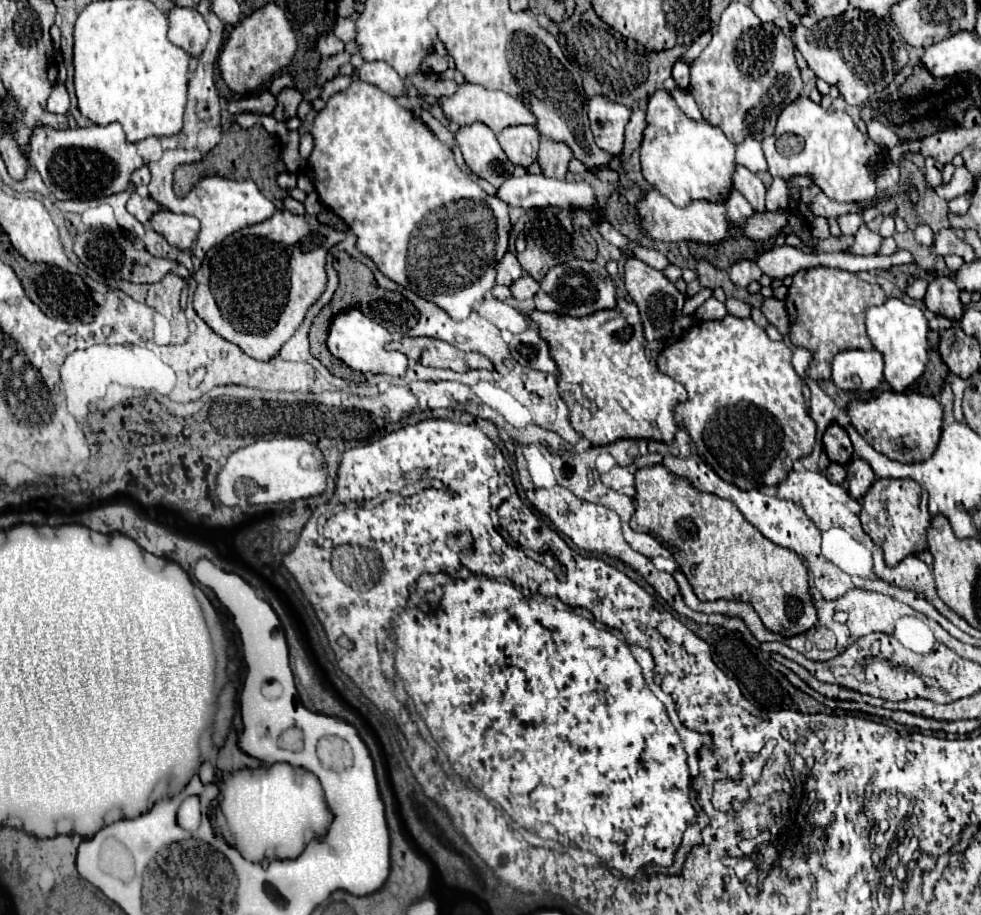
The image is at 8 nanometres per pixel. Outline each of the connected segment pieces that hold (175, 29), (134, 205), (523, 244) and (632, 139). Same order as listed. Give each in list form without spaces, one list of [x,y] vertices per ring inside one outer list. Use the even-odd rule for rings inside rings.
[[[174,6],[168,14],[168,20],[170,20],[170,30],[168,30],[170,42],[186,50],[192,58],[200,58],[210,36],[210,30],[202,14],[196,8]]]
[[[134,194],[134,196],[130,198],[130,202],[128,202],[126,208],[128,208],[128,212],[130,212],[132,216],[136,216],[142,224],[148,224],[150,218],[152,218],[152,214],[160,212],[160,204],[158,204],[158,202],[154,202],[152,198],[140,198],[138,194]]]
[[[532,208],[528,210],[510,232],[510,252],[518,258],[524,272],[538,282],[544,274],[558,264],[564,264],[578,254],[574,252],[574,214],[560,208]]]
[[[636,108],[632,110],[632,118],[626,126],[626,144],[624,144],[624,152],[620,156],[614,156],[614,160],[610,162],[610,168],[612,170],[618,170],[620,168],[620,162],[624,158],[628,158],[634,150],[640,148],[640,142],[644,138],[644,130],[646,130],[648,122],[646,122],[646,110],[644,108]]]

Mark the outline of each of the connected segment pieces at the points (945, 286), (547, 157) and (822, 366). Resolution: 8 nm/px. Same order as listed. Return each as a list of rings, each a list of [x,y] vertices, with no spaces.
[[[934,278],[928,284],[924,304],[934,314],[954,322],[958,322],[964,312],[964,306],[960,302],[960,290],[952,278]]]
[[[550,138],[540,140],[540,152],[538,152],[538,164],[542,168],[542,174],[546,178],[554,180],[566,180],[568,164],[572,160],[572,152],[566,144],[554,142]]]
[[[814,266],[800,270],[794,276],[792,286],[786,296],[786,310],[790,316],[790,342],[792,346],[810,352],[812,360],[808,364],[806,376],[814,380],[830,380],[832,358],[842,350],[870,350],[872,342],[866,334],[864,318],[870,306],[880,306],[886,302],[884,290],[878,284],[868,284],[858,278],[858,274],[844,272],[828,266]]]

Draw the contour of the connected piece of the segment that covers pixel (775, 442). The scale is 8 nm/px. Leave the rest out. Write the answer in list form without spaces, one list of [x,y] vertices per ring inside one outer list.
[[[726,316],[722,322],[694,322],[694,326],[678,342],[668,346],[658,356],[658,370],[668,374],[676,382],[680,382],[686,388],[686,392],[688,392],[688,400],[676,408],[676,416],[684,424],[686,432],[690,434],[690,438],[694,440],[696,452],[708,462],[708,466],[712,466],[712,470],[722,480],[726,480],[726,482],[730,482],[730,484],[734,484],[734,486],[738,486],[742,490],[744,488],[758,488],[758,486],[776,486],[776,484],[780,484],[788,476],[788,472],[792,468],[792,462],[802,458],[802,456],[806,456],[806,454],[810,454],[812,448],[814,448],[816,424],[812,422],[810,414],[806,412],[806,404],[804,404],[804,398],[802,398],[802,380],[796,374],[796,370],[792,368],[790,358],[792,358],[792,350],[784,342],[770,340],[766,336],[764,328],[756,326],[752,322],[752,318],[736,318],[736,316]]]

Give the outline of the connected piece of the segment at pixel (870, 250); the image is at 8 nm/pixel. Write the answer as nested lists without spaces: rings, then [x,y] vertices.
[[[862,224],[858,228],[858,232],[856,232],[854,238],[856,238],[856,242],[850,248],[850,252],[860,254],[860,256],[874,256],[876,250],[880,248],[880,242],[882,242],[882,236],[876,234],[876,232],[872,232],[872,230],[868,230],[866,224]]]

